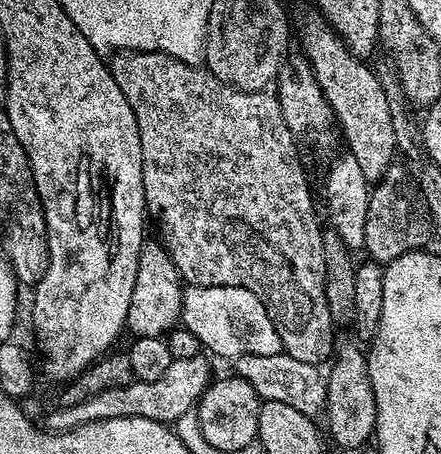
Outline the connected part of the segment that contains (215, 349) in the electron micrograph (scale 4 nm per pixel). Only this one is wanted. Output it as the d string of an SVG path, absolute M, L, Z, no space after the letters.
M189 286L181 297L180 323L214 357L236 358L247 354L279 354L283 351L279 330L271 322L263 302L251 290L235 286Z

